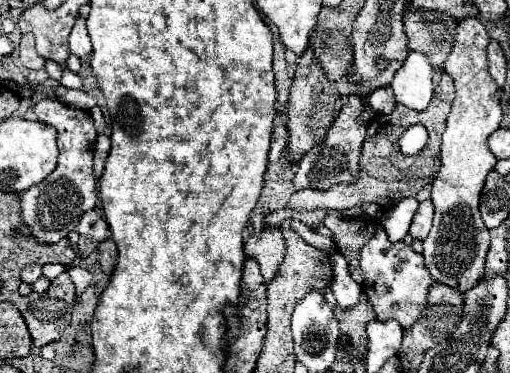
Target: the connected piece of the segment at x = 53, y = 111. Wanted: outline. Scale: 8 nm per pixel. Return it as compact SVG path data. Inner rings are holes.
M41 99L33 111L37 119L57 129L59 163L51 175L47 175L39 185L21 191L17 199L21 203L21 219L29 227L35 241L53 245L67 237L67 233L77 227L81 215L93 209L97 203L97 181L93 175L93 145L97 139L97 131L87 111L67 107L57 99Z

